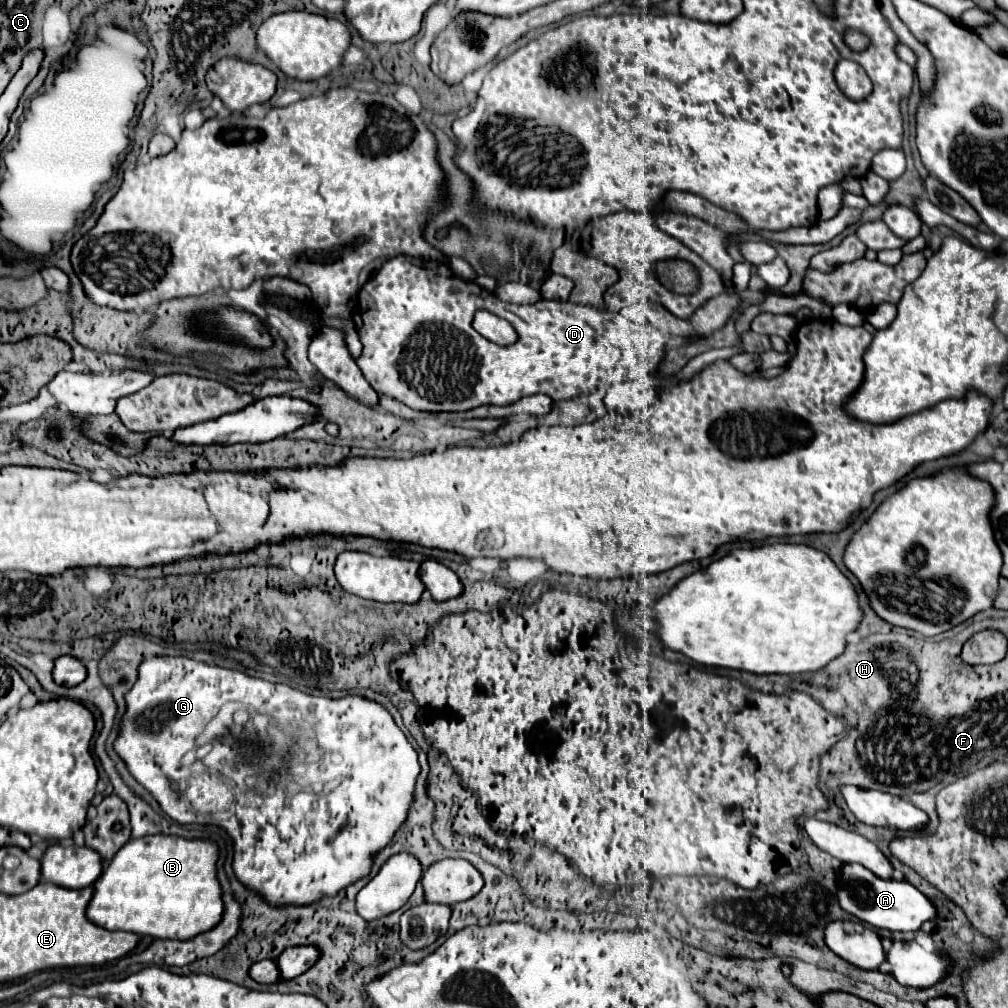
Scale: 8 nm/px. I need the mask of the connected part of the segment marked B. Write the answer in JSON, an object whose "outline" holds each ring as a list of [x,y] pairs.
{"outline":[[[155,834],[147,838],[133,838],[95,882],[95,896],[89,904],[87,916],[93,924],[107,930],[129,930],[153,938],[189,940],[201,932],[215,928],[223,918],[223,890],[217,880],[219,848],[209,838],[181,838]]]}

